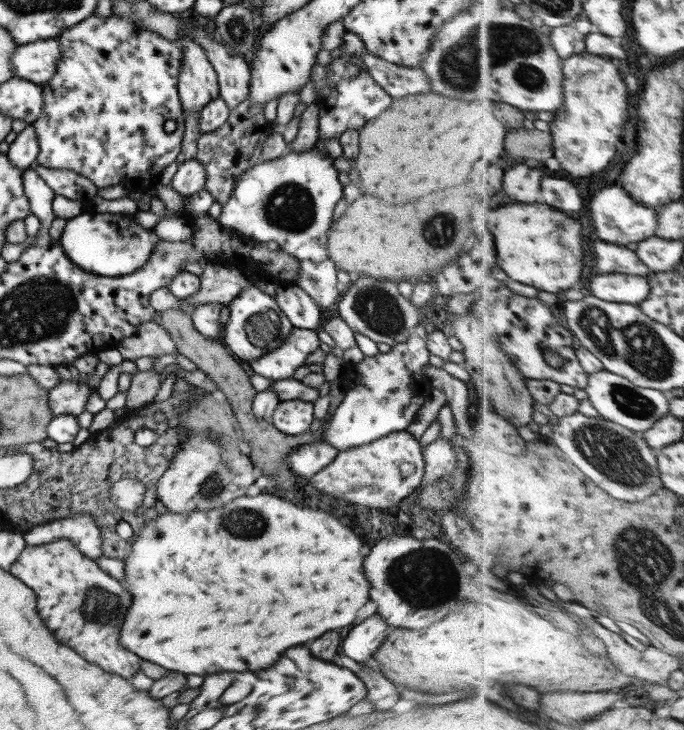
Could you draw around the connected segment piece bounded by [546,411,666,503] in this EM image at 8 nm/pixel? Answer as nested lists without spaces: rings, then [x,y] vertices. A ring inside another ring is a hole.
[[[578,411],[558,417],[555,425],[548,423],[548,426],[553,429],[549,436],[553,444],[563,449],[575,466],[613,498],[634,503],[648,500],[651,495],[666,489],[659,472],[657,452],[647,444],[643,434],[603,416],[587,417]]]

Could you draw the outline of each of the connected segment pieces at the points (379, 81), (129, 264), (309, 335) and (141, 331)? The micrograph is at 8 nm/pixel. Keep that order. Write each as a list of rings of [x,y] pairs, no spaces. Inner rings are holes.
[[[363,49],[363,64],[371,79],[391,98],[424,93],[430,88],[421,68],[392,65]]]
[[[81,212],[65,222],[61,230],[59,246],[63,248],[63,254],[81,270],[107,278],[117,278],[137,271],[147,257],[151,255],[153,247],[157,245],[159,238],[153,233],[153,228],[139,227],[134,222],[134,216],[123,214],[100,214]]]
[[[293,327],[279,348],[248,363],[255,374],[272,381],[291,379],[293,372],[306,364],[307,356],[318,346],[316,330]]]
[[[153,320],[139,324],[131,336],[119,340],[116,349],[122,359],[127,361],[140,356],[154,358],[163,354],[177,353],[169,333]]]

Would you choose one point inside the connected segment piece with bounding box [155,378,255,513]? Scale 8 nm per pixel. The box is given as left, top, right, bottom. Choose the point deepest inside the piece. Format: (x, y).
(208, 470)

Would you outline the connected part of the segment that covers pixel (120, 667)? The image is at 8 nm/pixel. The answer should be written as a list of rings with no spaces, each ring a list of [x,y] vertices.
[[[71,539],[25,545],[9,568],[9,574],[37,594],[37,612],[57,642],[75,650],[83,660],[121,678],[128,679],[139,671],[137,656],[117,644],[117,630],[125,606],[129,606],[129,594],[111,576],[101,572],[94,560],[81,554]]]

